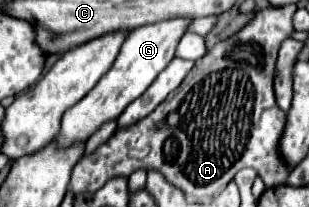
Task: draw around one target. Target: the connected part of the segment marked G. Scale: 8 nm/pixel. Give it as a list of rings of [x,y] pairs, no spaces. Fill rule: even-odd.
[[[169,19],[169,21],[157,21],[151,25],[135,27],[131,33],[127,33],[119,55],[115,57],[111,69],[99,79],[99,83],[77,103],[73,105],[61,121],[61,131],[55,137],[59,145],[73,145],[75,141],[83,141],[91,137],[105,121],[117,119],[123,109],[141,97],[147,87],[157,79],[157,75],[169,65],[169,61],[175,57],[175,47],[179,39],[185,35],[187,25],[191,25],[191,19]]]

